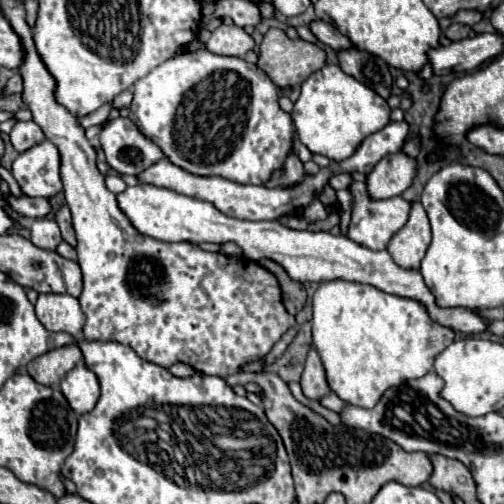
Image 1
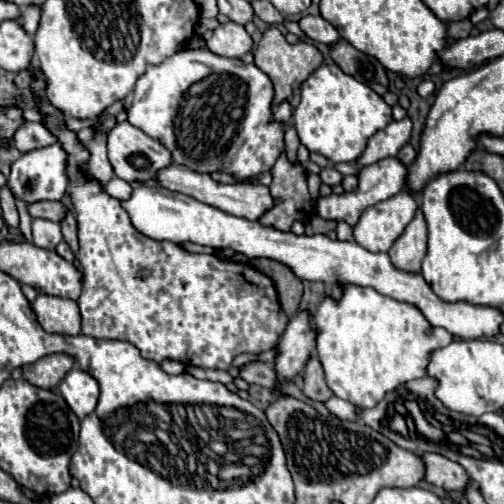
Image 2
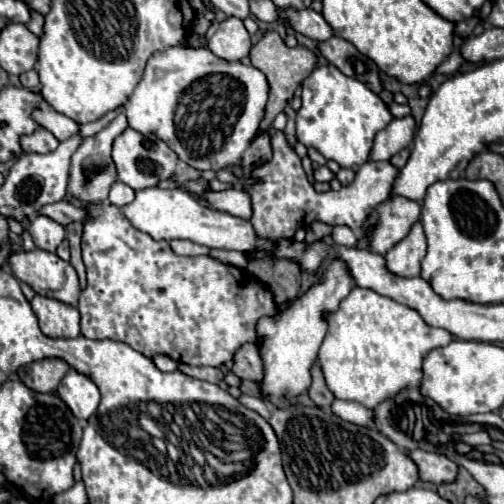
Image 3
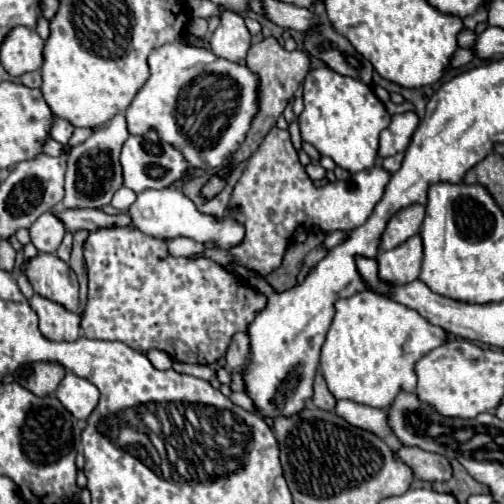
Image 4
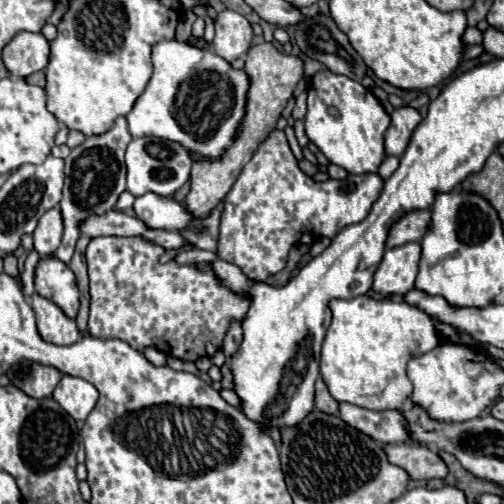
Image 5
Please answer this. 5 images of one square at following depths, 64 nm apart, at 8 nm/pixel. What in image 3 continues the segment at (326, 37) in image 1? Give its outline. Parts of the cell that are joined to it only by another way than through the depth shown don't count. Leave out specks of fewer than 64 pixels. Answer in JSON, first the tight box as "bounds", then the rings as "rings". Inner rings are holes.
{"bounds":[278,8,334,40],"rings":[[[278,8],[278,14],[284,20],[288,20],[288,24],[296,32],[300,32],[300,34],[312,38],[312,40],[328,40],[334,34],[332,28],[328,26],[328,22],[322,18],[322,14],[318,14],[318,12],[310,10],[310,8],[304,8],[304,10]]]}

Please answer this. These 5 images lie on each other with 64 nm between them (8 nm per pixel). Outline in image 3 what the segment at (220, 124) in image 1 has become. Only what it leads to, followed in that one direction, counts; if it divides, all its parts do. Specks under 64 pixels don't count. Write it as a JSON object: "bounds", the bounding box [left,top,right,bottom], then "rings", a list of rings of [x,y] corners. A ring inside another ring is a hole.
{"bounds":[124,46,270,174],"rings":[[[172,46],[164,52],[156,52],[148,64],[144,78],[130,96],[124,112],[128,116],[128,126],[140,134],[156,134],[164,140],[182,162],[198,170],[220,170],[232,164],[244,166],[248,174],[258,160],[270,158],[270,140],[268,134],[256,136],[258,124],[264,116],[264,106],[268,100],[266,76],[254,66],[242,62],[228,62],[214,56],[208,48],[190,48],[190,46]]]}

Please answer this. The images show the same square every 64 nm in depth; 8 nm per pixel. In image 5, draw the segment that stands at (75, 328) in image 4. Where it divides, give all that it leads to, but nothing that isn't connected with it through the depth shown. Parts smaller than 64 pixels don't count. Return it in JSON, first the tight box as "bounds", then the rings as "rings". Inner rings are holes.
{"bounds":[30,294,80,346],"rings":[[[32,294],[30,298],[32,310],[38,320],[38,332],[44,342],[68,346],[80,340],[80,332],[76,328],[76,322],[68,318],[54,302],[48,298],[42,298],[40,294]]]}

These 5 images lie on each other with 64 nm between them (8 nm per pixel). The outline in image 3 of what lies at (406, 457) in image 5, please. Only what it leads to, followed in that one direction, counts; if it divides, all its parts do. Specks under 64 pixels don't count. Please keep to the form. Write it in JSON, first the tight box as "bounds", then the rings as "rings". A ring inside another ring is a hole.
{"bounds":[406,448,458,484],"rings":[[[416,448],[416,452],[406,452],[406,454],[418,466],[420,480],[442,484],[442,482],[452,482],[456,478],[458,466],[442,454],[426,452],[426,450],[420,450],[420,448]]]}

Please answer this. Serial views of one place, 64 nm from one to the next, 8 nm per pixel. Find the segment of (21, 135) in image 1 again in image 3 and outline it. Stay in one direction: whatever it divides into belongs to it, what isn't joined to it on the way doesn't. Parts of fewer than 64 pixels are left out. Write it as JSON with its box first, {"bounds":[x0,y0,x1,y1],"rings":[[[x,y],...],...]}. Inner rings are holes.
{"bounds":[22,128,58,154],"rings":[[[44,128],[36,130],[32,136],[24,136],[22,138],[22,148],[28,152],[40,152],[46,154],[48,150],[54,152],[58,148],[58,140]]]}

